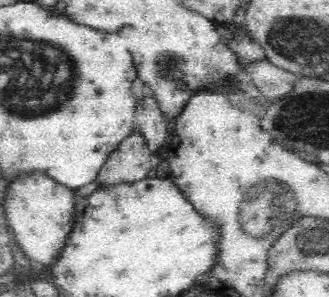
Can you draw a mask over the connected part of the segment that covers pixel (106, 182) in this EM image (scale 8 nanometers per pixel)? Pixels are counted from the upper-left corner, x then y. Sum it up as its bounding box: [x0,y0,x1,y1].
[96,127,151,188]

